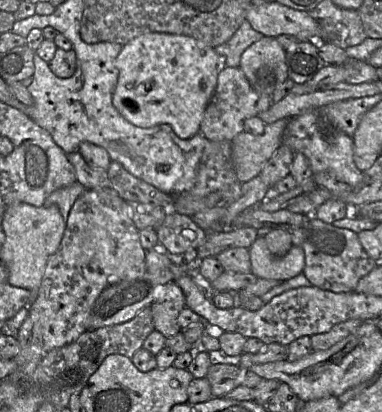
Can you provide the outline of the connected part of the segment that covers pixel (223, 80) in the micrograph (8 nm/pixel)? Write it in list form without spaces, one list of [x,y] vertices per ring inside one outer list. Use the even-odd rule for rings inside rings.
[[[225,66],[218,74],[214,92],[203,114],[199,133],[209,141],[231,141],[236,135],[243,132],[245,120],[266,111],[269,103],[273,104],[271,96],[252,88],[239,67]]]

